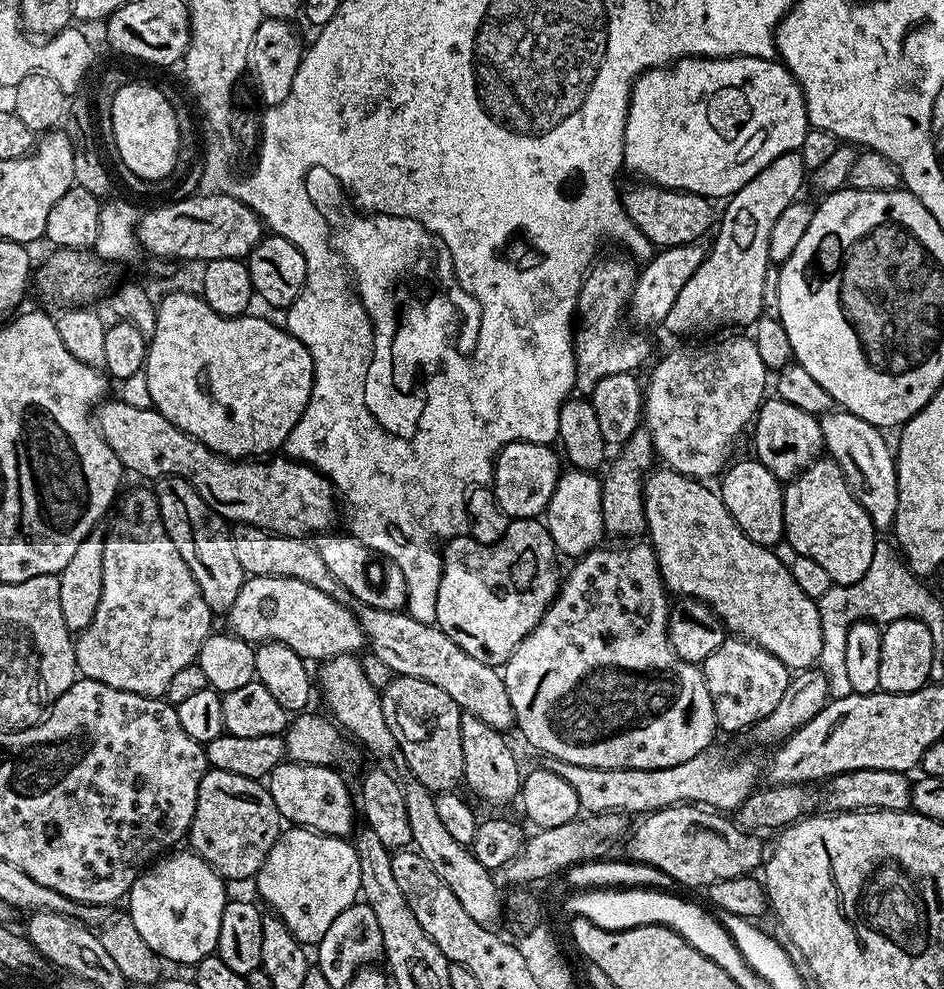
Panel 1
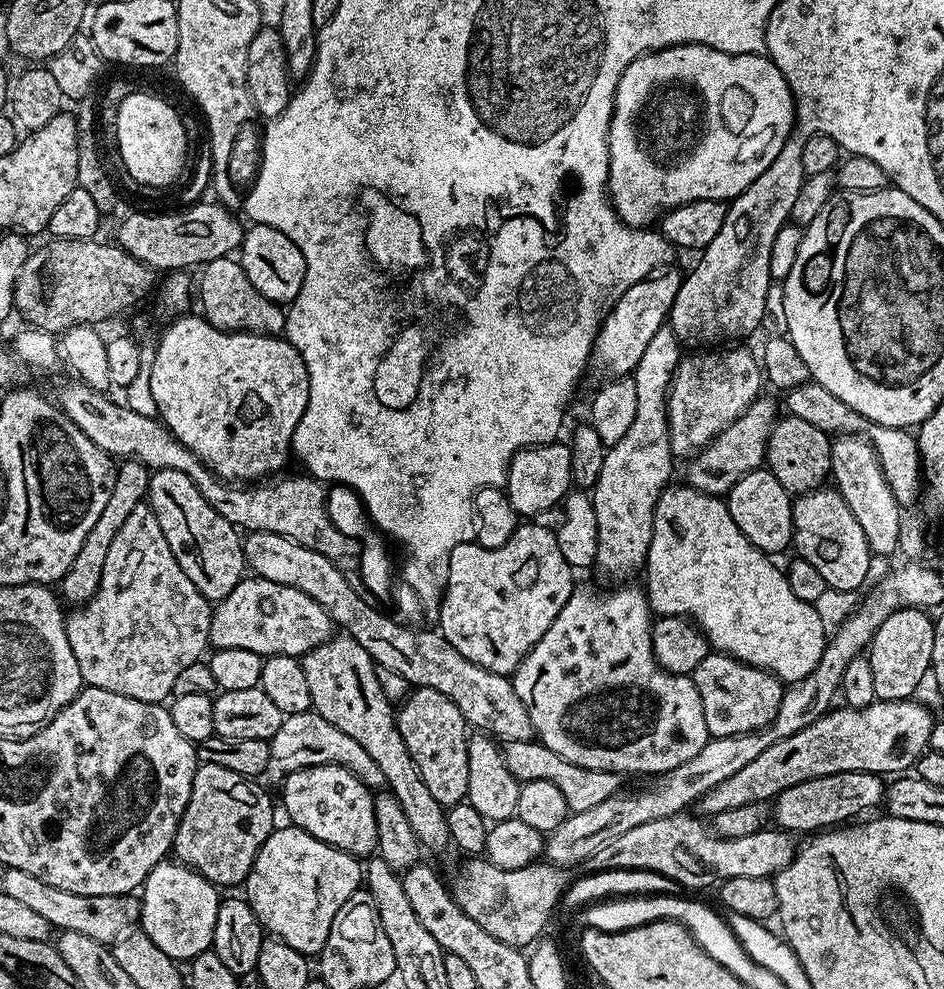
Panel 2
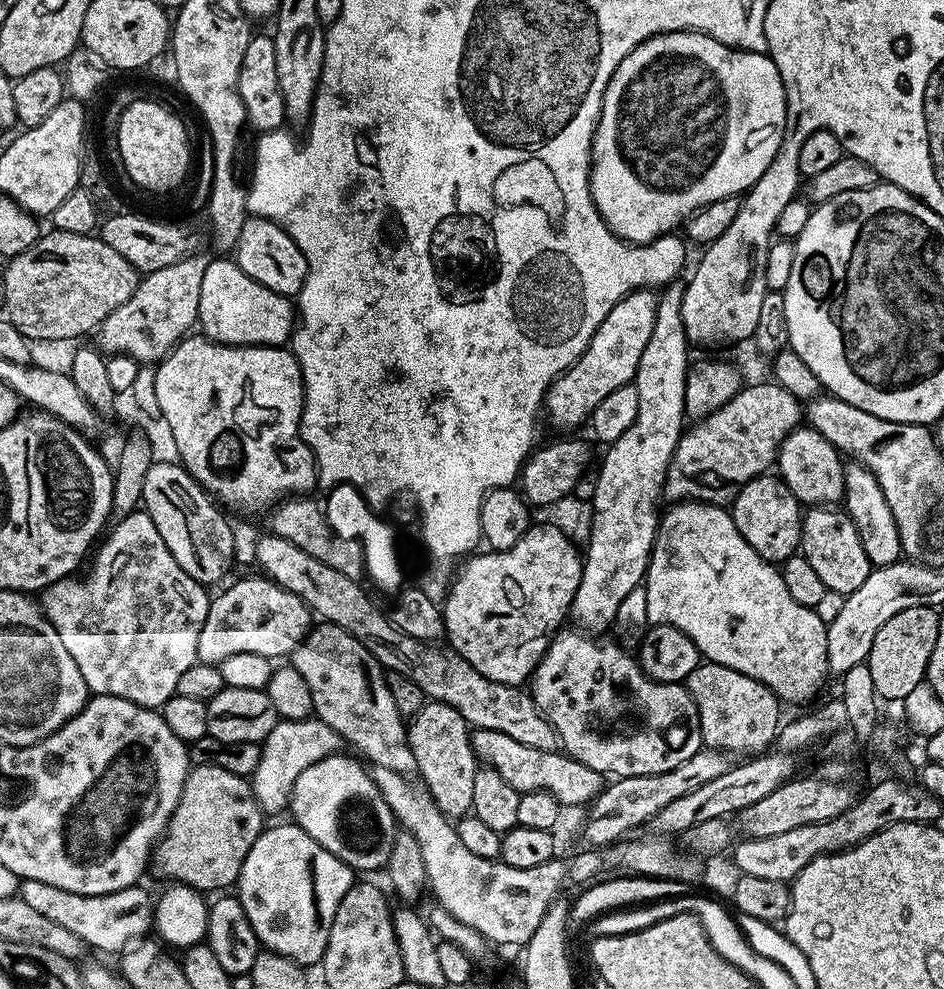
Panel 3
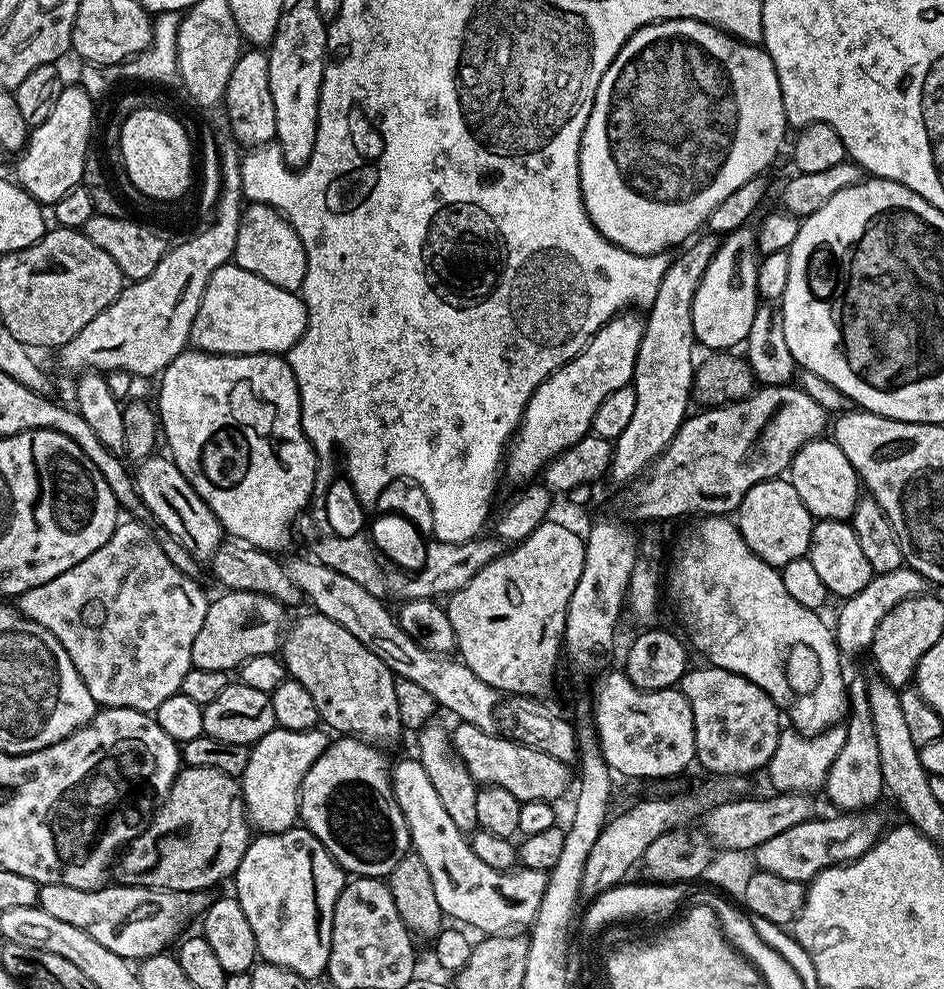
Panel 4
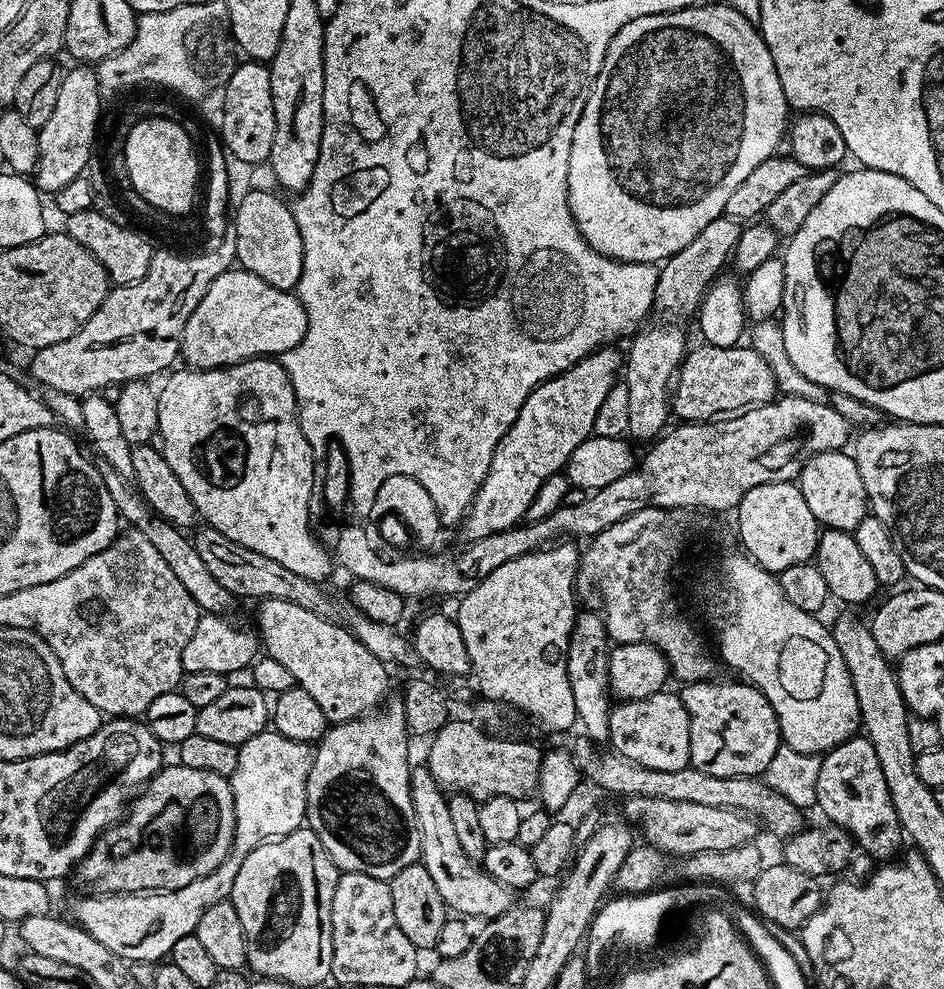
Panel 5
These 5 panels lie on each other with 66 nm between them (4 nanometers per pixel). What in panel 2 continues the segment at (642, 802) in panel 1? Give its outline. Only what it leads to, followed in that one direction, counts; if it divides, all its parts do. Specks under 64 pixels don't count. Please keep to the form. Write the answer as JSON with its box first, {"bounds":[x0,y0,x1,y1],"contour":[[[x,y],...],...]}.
{"bounds":[502,740,621,813],"contour":[[[523,740],[522,742],[507,742],[502,748],[504,761],[514,774],[514,778],[521,782],[554,782],[558,790],[566,797],[569,813],[591,810],[606,802],[606,798],[617,795],[621,791],[621,773],[606,770],[590,770],[586,766],[578,766],[574,762],[566,762],[562,754],[554,754],[550,746],[541,744],[539,740]]]}

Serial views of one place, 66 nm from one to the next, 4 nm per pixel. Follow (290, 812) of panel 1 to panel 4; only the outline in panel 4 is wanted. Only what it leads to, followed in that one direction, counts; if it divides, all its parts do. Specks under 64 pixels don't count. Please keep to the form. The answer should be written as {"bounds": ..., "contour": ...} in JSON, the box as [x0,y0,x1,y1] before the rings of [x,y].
{"bounds":[299,738,412,878],"contour":[[[336,738],[306,770],[300,787],[299,819],[353,877],[386,878],[412,848],[406,818],[394,798],[390,760],[379,747],[355,738]]]}

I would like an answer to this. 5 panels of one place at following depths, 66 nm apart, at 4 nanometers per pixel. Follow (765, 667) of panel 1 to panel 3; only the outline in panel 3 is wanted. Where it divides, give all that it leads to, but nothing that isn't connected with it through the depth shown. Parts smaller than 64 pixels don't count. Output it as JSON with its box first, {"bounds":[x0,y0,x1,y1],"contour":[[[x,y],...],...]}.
{"bounds":[686,662,782,754],"contour":[[[701,662],[688,676],[686,687],[698,706],[703,747],[729,754],[760,754],[773,747],[782,725],[782,701],[762,682],[730,670],[730,666]]]}

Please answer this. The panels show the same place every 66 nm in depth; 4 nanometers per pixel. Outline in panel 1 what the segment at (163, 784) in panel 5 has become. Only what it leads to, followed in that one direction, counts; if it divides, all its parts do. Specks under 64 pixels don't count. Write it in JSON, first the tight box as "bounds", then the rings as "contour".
{"bounds":[186,767,281,881],"contour":[[[209,767],[198,786],[198,802],[186,837],[187,843],[192,843],[189,844],[191,851],[205,860],[218,875],[224,877],[225,881],[251,881],[262,862],[266,862],[266,854],[270,854],[281,831],[281,814],[274,806],[274,798],[261,781],[242,778],[242,774],[230,774],[226,770]]]}

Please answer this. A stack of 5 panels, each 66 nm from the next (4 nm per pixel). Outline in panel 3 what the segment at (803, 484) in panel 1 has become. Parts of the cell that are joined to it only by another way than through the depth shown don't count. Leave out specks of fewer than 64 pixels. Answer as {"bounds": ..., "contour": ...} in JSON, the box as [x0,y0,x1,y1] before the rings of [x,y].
{"bounds":[799,506,873,596],"contour":[[[812,506],[803,513],[800,521],[799,551],[814,566],[818,578],[828,590],[849,596],[871,574],[873,566],[870,558],[866,558],[866,550],[862,550],[862,538],[858,538],[858,530],[847,512],[832,506]]]}

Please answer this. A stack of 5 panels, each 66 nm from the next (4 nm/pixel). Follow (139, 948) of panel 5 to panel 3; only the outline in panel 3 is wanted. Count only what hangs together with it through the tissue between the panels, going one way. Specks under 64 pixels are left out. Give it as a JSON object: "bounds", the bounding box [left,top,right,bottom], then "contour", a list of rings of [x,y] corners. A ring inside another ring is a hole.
{"bounds":[18,718,342,954],"contour":[[[319,718],[306,720],[280,720],[270,730],[270,734],[260,744],[260,757],[258,758],[258,770],[250,777],[250,783],[254,790],[254,798],[260,803],[261,810],[266,814],[280,812],[289,807],[292,802],[294,782],[298,782],[298,774],[302,770],[314,766],[314,762],[322,762],[322,758],[337,755],[341,751],[342,741],[340,735],[326,722]],[[23,881],[18,893],[37,914],[42,914],[58,922],[70,934],[78,934],[89,949],[101,948],[104,952],[119,954],[133,942],[139,942],[149,935],[154,928],[154,896],[141,886],[118,890],[114,894],[70,894],[70,890],[58,890],[47,882]]]}

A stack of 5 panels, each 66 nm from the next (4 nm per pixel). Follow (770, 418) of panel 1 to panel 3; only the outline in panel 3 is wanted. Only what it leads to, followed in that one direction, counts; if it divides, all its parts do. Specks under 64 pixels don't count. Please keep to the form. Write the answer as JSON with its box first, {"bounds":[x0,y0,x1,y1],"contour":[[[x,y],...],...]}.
{"bounds":[778,426,844,506],"contour":[[[811,426],[795,428],[780,445],[778,475],[804,506],[836,506],[843,501],[844,465],[841,453]]]}

